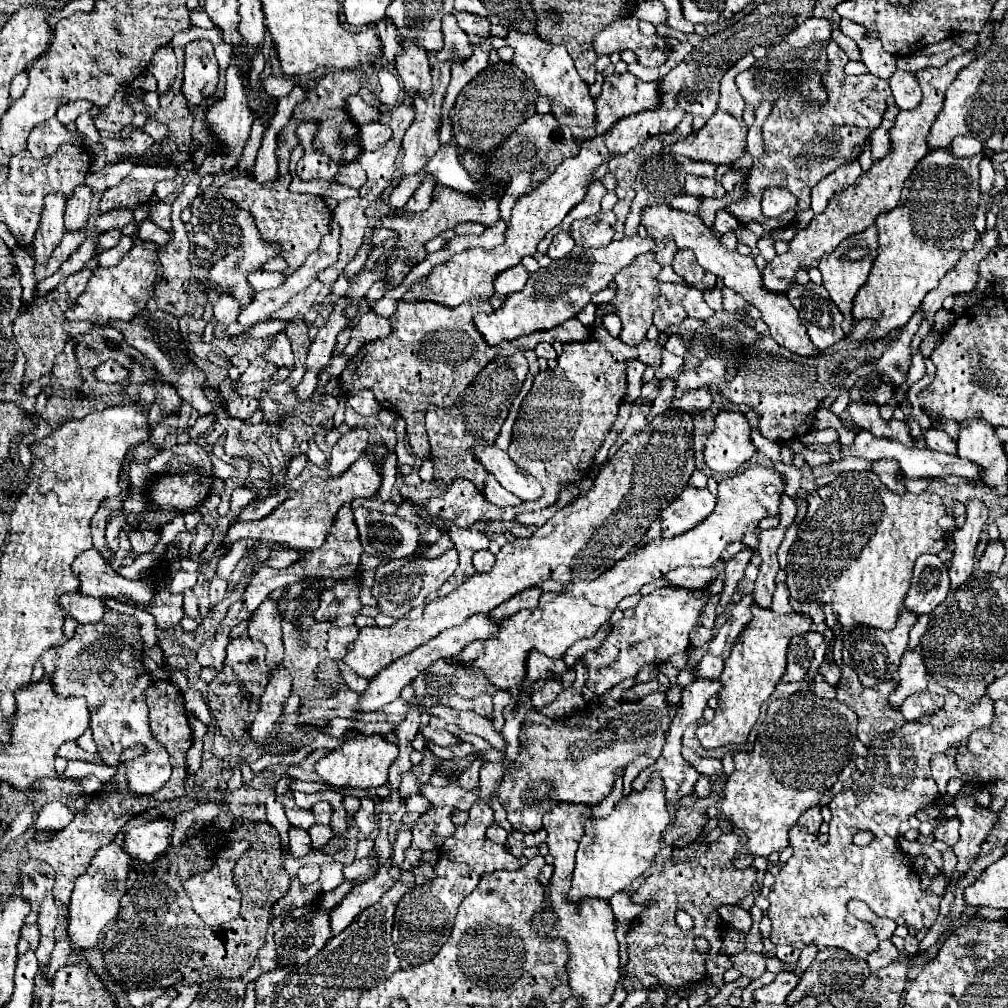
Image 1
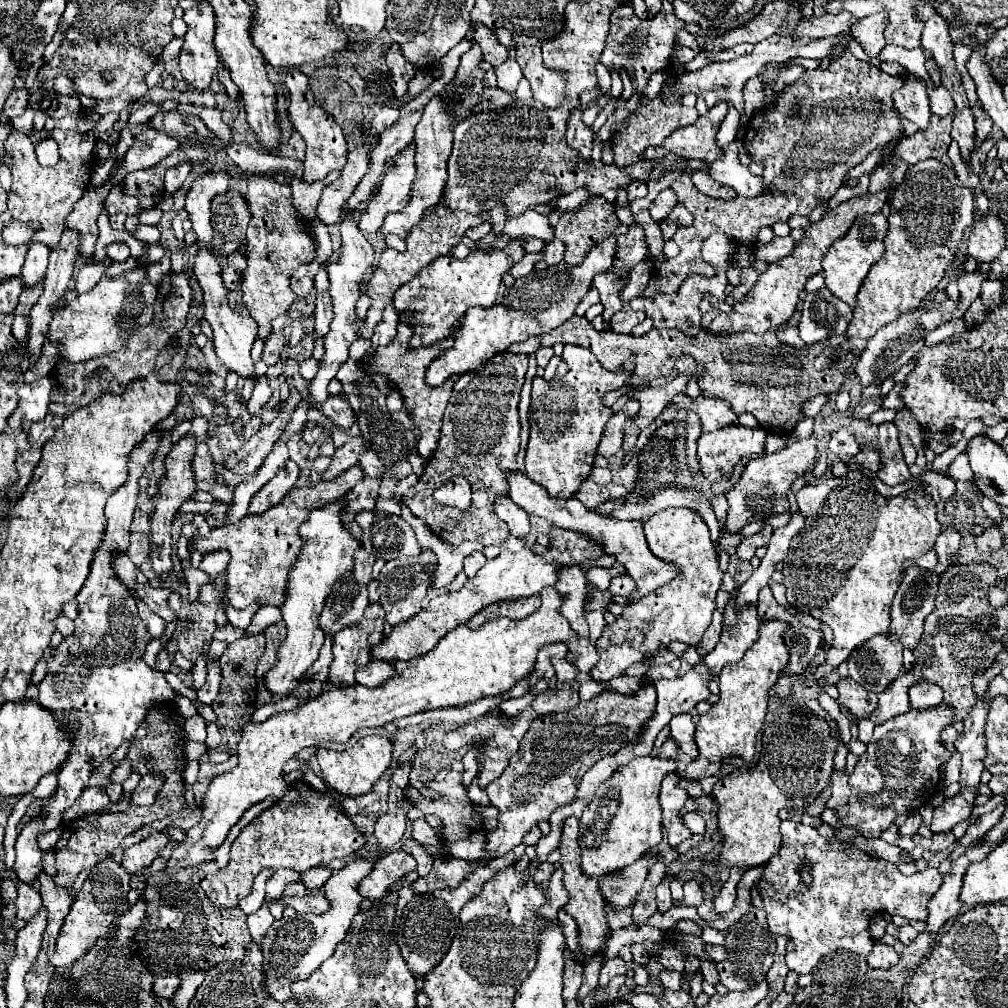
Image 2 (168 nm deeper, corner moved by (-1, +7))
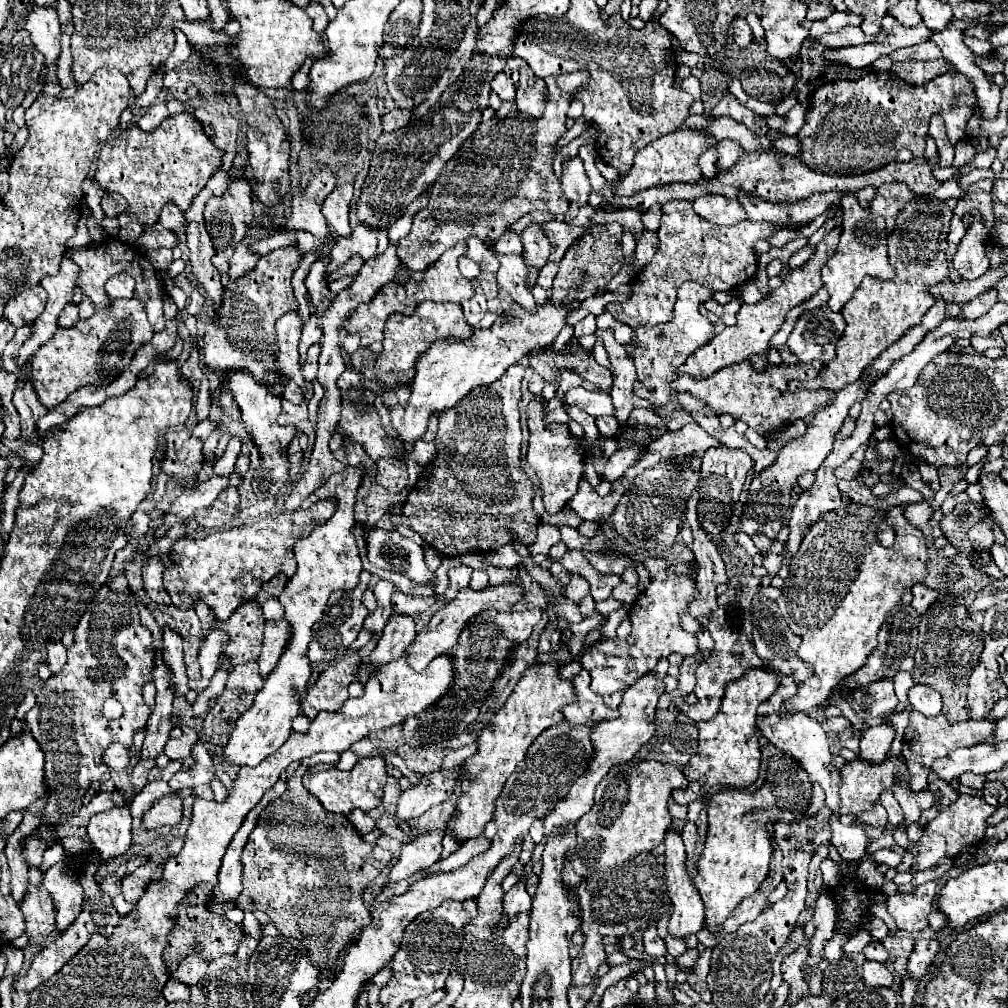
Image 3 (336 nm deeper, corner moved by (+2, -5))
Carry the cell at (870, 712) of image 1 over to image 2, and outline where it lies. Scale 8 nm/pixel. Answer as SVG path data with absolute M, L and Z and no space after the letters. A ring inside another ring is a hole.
M845 678L837 684L839 688L839 706L845 706L855 718L867 718L875 706L877 706L877 694L873 692L865 692L865 688L861 688L861 684L857 684L851 678Z

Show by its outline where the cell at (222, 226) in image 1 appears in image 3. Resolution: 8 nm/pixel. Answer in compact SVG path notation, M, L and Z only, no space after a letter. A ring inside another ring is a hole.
M236 158L232 162L232 170L230 170L230 176L234 178L234 182L230 182L228 190L220 196L220 198L212 198L208 204L206 204L206 210L204 210L204 220L206 220L206 228L212 236L212 242L214 242L214 248L218 252L226 250L228 246L236 246L240 244L246 234L248 234L248 228L254 220L254 214L252 214L252 188L250 184L246 182L244 178L244 166L248 164L248 160L244 158Z

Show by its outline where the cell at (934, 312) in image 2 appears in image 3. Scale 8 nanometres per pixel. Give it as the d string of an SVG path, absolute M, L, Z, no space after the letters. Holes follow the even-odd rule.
M990 288L990 290L986 290L986 294L976 296L974 300L962 304L962 310L960 310L960 316L958 316L958 318L962 318L962 320L976 320L976 318L980 318L982 314L986 314L986 312L992 308L994 302L998 302L996 290Z

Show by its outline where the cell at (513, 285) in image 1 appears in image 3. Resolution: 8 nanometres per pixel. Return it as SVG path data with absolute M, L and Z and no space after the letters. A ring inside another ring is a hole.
M534 224L522 232L522 242L524 242L524 262L526 268L540 270L542 266L548 264L550 256L550 244L546 236L540 232L540 224Z

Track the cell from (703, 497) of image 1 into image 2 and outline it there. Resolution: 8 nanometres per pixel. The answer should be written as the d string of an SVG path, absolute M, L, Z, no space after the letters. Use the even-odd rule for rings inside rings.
M667 508L645 522L645 536L651 552L665 562L675 564L679 572L669 584L647 594L641 602L627 606L613 624L603 628L603 634L595 644L601 648L603 656L599 656L599 662L591 670L591 676L597 682L607 682L613 676L623 674L631 664L651 658L659 648L667 648L671 640L689 646L699 644L703 632L711 624L715 594L723 572L717 568L717 554L705 520L689 508Z

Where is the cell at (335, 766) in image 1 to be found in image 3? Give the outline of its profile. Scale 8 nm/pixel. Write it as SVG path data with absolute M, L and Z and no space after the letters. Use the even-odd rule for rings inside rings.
M366 756L356 762L356 766L348 772L338 768L322 770L322 772L308 772L302 778L306 790L310 790L326 810L348 814L352 808L360 808L364 812L376 808L382 802L382 788L386 784L386 762L380 756Z

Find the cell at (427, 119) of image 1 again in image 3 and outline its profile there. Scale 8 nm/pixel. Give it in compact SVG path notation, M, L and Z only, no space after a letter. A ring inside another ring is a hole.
M366 224L356 226L356 230L348 238L338 238L332 248L332 264L328 266L328 274L334 272L340 264L344 264L350 256L360 254L364 260L378 256L388 246L388 230L386 228L366 228Z

